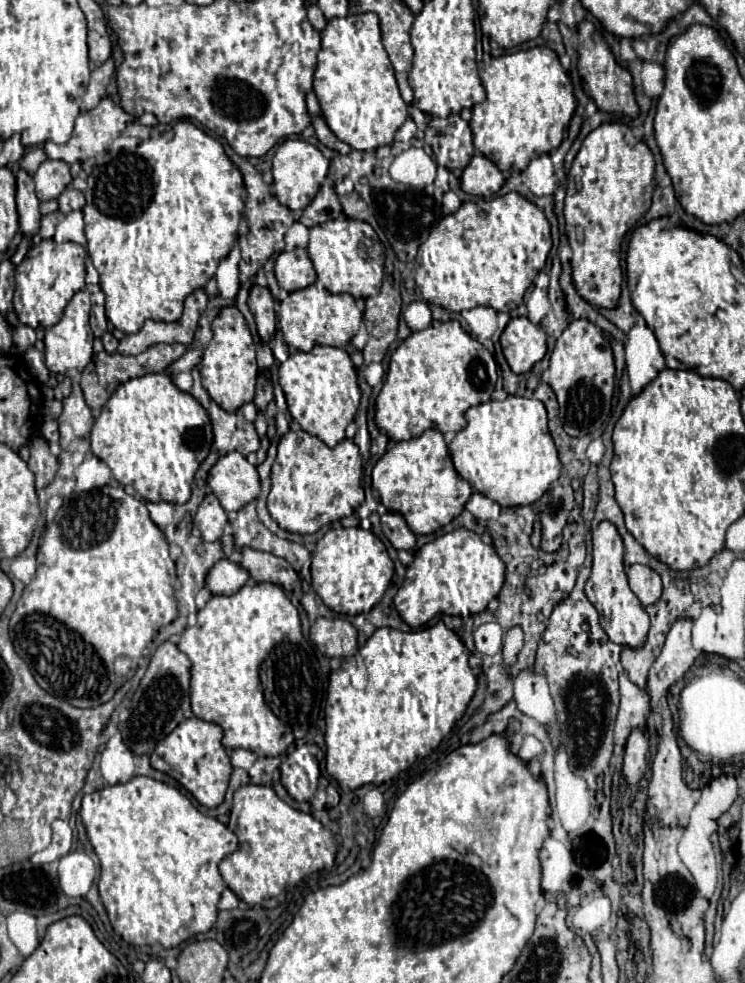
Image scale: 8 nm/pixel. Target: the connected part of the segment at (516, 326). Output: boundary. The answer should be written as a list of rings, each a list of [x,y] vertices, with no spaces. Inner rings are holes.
[[[513,318],[501,334],[503,356],[509,358],[509,366],[515,374],[525,374],[547,352],[547,336],[529,318]]]

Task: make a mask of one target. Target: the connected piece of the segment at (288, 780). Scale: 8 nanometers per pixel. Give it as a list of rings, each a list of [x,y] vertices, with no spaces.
[[[303,744],[285,756],[280,766],[281,783],[297,802],[309,802],[317,790],[319,764],[325,753],[315,744]]]

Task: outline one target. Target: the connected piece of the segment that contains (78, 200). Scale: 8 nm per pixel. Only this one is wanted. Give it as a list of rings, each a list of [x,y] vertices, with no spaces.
[[[67,188],[59,198],[59,212],[61,214],[69,214],[71,210],[81,210],[85,206],[85,196],[79,192],[79,190],[73,190],[73,188]]]

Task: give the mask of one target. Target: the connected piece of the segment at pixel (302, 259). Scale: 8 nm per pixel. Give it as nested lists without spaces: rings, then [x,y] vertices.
[[[295,248],[291,252],[281,252],[275,260],[275,276],[279,286],[287,292],[311,286],[315,282],[315,270],[307,250]]]

